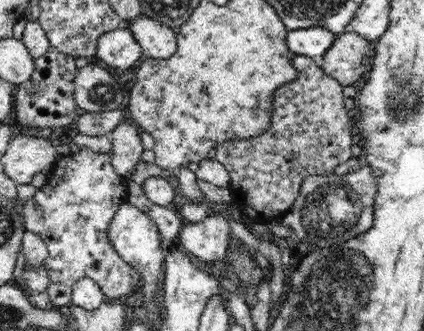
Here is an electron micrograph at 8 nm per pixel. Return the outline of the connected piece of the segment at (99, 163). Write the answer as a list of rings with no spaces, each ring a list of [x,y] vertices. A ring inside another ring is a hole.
[[[79,146],[77,151],[56,161],[46,174],[46,183],[37,188],[31,198],[21,201],[24,227],[27,231],[39,235],[48,248],[48,257],[43,267],[50,278],[47,294],[51,304],[58,305],[60,309],[70,306],[72,286],[83,277],[92,278],[106,296],[113,301],[129,295],[131,290],[137,288],[136,285],[140,278],[139,271],[123,260],[123,257],[113,248],[108,237],[108,226],[112,218],[117,210],[120,210],[121,206],[128,201],[128,182],[129,179],[116,173],[109,154],[95,152],[87,146]]]

